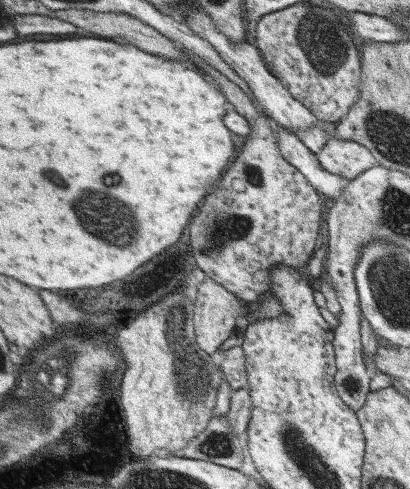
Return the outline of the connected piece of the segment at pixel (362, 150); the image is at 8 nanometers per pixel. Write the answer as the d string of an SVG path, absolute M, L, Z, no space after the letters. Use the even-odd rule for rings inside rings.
M335 136L329 137L315 155L326 171L349 180L376 165L376 159L373 158L368 147Z

